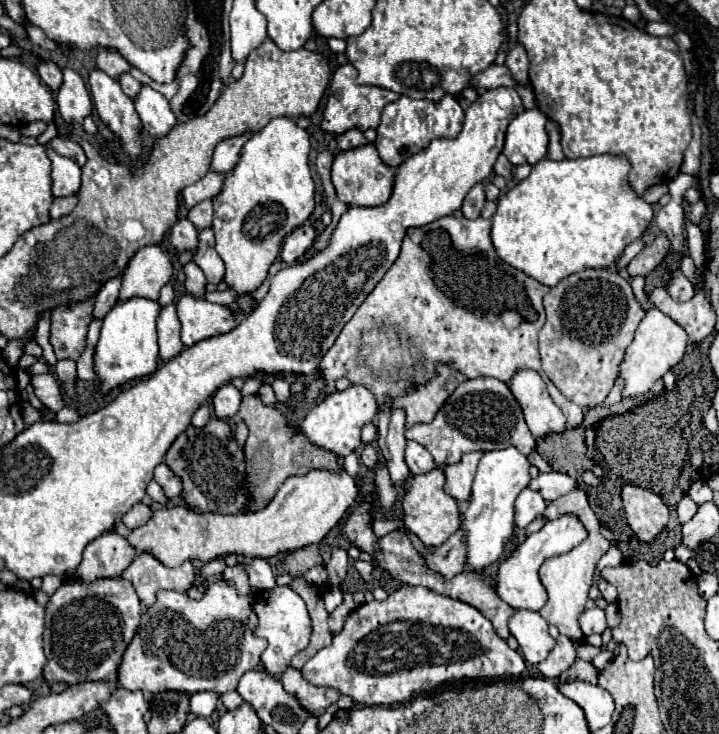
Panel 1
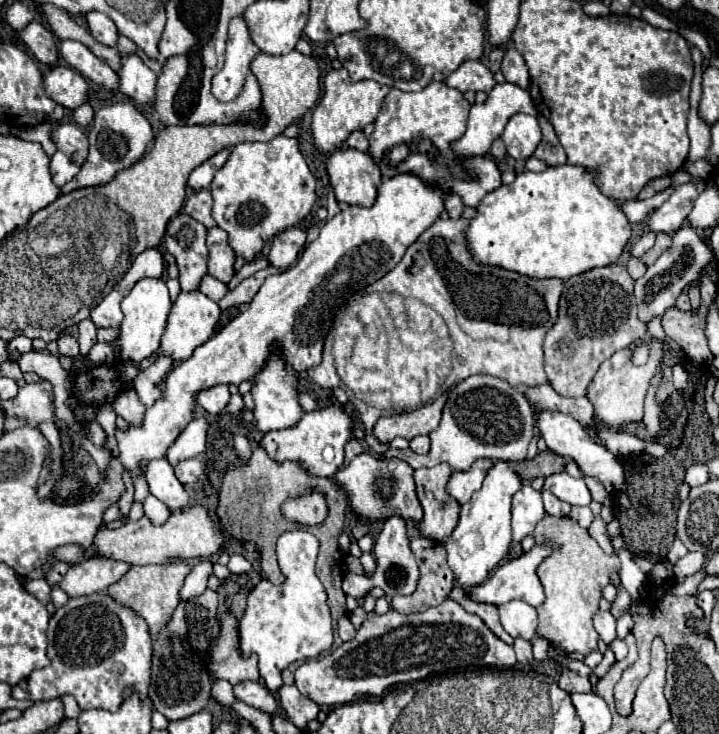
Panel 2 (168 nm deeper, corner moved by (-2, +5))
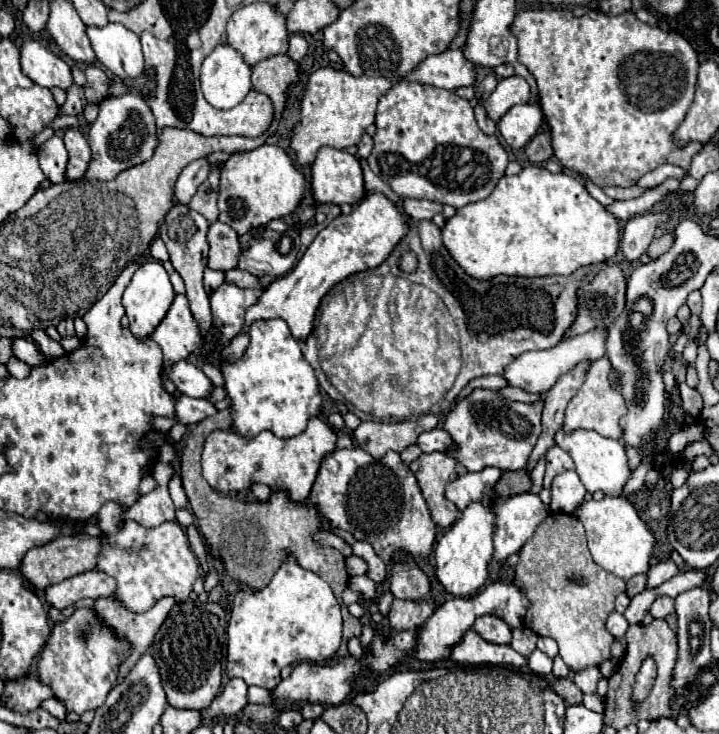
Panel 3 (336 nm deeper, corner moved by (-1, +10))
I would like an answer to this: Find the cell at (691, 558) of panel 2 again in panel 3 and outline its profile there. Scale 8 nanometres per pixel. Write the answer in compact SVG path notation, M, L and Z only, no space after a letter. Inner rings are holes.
M672 560L668 562L660 562L656 566L652 566L648 570L648 588L654 588L654 586L660 586L662 582L670 580L672 576L676 576L680 572L680 566L674 564Z

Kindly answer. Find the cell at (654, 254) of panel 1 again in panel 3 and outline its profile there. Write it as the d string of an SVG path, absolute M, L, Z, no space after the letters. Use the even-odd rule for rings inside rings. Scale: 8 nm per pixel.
M664 234L664 236L660 236L660 238L654 238L652 244L650 244L650 248L648 248L648 256L650 256L650 258L662 256L664 252L670 250L672 242L674 242L674 238L672 238L670 234Z

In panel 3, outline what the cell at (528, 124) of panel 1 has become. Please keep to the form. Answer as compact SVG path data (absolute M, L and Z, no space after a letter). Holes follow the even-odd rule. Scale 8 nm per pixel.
M518 104L512 106L498 122L498 130L502 138L514 150L524 148L540 130L544 122L544 114L538 104Z

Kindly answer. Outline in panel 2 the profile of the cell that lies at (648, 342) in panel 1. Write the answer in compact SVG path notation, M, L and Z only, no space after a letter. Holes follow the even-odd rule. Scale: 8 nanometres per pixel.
M651 339L649 347L651 347L651 357L641 367L629 363L629 347L617 351L611 359L607 359L605 363L601 363L601 367L595 373L591 385L587 387L587 399L595 407L593 417L601 425L607 425L609 429L621 429L621 427L625 427L629 423L635 423L635 421L643 419L643 399L645 399L645 393L647 393L647 385L649 385L651 377L655 375L657 365L665 357L665 353L663 353L665 345L659 343L657 339Z

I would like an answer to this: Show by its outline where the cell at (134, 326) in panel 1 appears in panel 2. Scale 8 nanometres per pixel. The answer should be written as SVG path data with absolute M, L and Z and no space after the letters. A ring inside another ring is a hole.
M143 277L139 279L131 293L123 299L121 309L125 313L125 319L121 323L121 335L119 339L111 341L111 343L97 343L91 347L87 357L95 357L97 363L109 363L115 359L115 351L121 349L123 357L129 357L131 361L143 361L147 357L151 357L161 341L161 335L165 331L165 323L167 323L167 315L171 309L171 299L169 299L169 291L163 279L151 279L151 277Z

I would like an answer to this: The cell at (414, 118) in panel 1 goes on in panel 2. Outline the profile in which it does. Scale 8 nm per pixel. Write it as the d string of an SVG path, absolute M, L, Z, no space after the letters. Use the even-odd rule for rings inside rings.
M431 81L417 93L391 89L383 99L381 111L375 119L375 131L369 137L369 155L373 163L385 179L413 173L431 187L459 195L465 207L477 207L487 193L501 187L501 171L491 157L457 155L451 149L451 145L465 133L469 109L471 105L465 101L461 91L453 91L439 81ZM401 145L407 149L407 155L397 159L393 153L397 153Z

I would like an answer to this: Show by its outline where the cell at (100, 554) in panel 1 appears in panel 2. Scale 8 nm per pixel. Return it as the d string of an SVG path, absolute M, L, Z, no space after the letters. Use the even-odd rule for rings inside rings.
M91 557L77 567L71 567L61 579L59 587L69 597L93 595L105 591L109 585L117 583L129 571L127 563L113 563L113 559L97 559Z

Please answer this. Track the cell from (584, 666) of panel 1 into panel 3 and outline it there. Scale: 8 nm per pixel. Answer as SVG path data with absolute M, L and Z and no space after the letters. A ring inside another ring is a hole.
M558 678L552 684L552 688L554 688L556 694L560 694L566 700L566 704L580 704L582 702L584 694L582 694L582 690L570 678Z

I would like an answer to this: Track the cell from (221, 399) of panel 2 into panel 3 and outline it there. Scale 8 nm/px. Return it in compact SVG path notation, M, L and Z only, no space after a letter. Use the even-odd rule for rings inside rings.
M180 360L172 366L170 372L170 380L176 384L176 388L192 398L208 398L214 390L214 384L210 382L210 378L194 364Z

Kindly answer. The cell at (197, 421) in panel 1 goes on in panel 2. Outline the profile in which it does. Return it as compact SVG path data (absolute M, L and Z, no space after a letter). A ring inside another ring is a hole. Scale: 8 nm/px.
M205 417L193 419L181 435L173 441L173 445L167 451L167 461L171 467L175 467L179 461L191 459L201 455L207 449L207 421Z

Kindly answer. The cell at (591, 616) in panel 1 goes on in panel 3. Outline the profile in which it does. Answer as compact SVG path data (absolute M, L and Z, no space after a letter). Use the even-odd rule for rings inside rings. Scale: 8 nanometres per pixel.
M612 612L608 618L606 618L606 628L612 636L624 636L626 630L628 630L628 622L622 614L618 612Z

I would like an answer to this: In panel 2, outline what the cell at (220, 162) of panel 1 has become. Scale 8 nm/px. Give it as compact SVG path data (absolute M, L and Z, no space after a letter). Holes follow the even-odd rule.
M223 149L223 151L219 151L217 155L213 155L211 159L207 159L205 163L201 163L201 165L189 175L187 185L189 185L191 189L195 189L195 191L209 189L215 171L219 171L219 169L225 165L225 159L229 157L229 151L231 151L231 149Z

